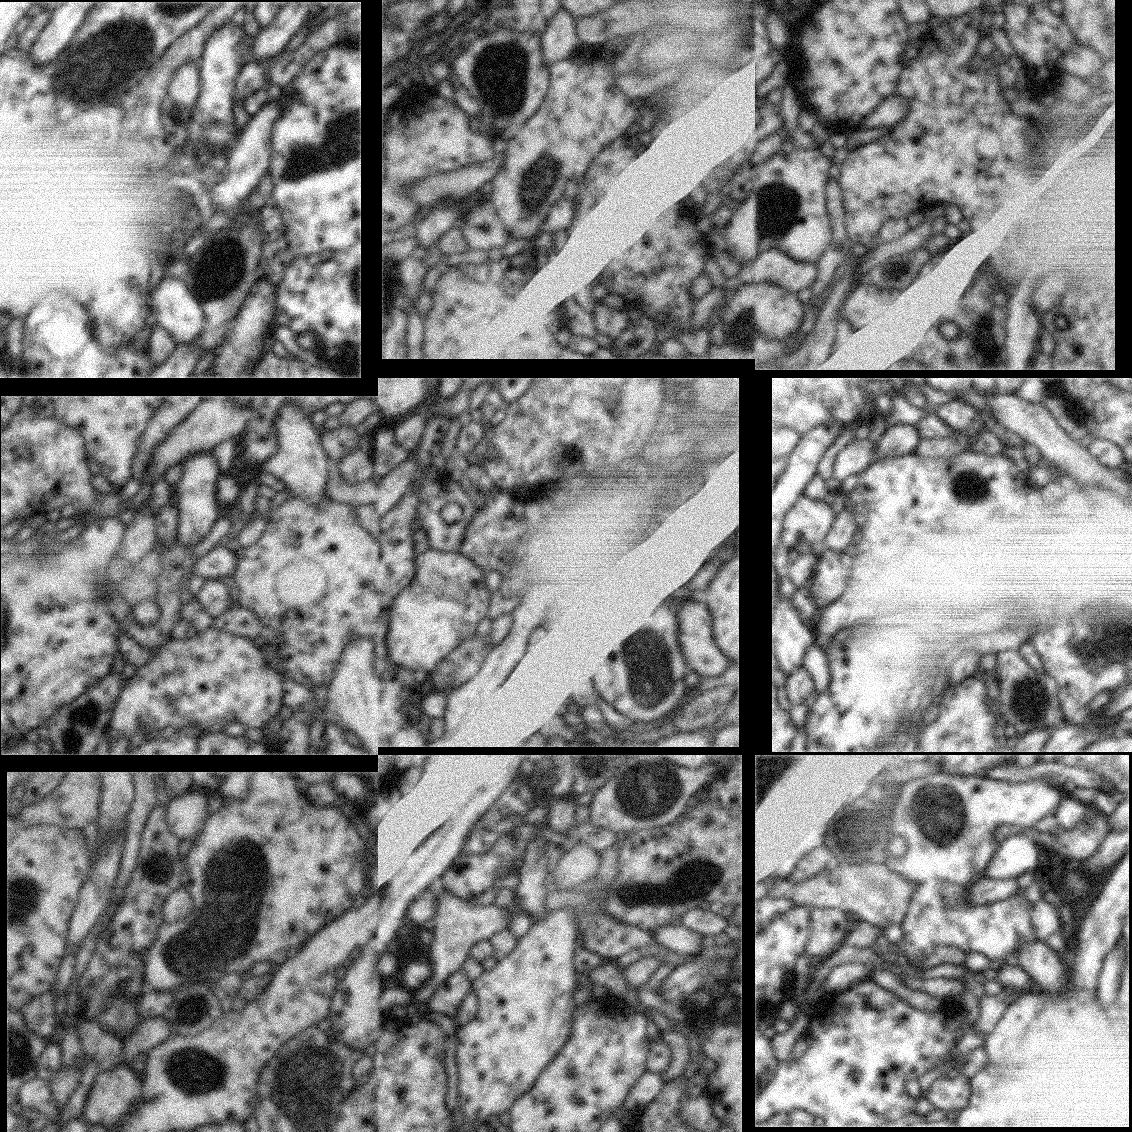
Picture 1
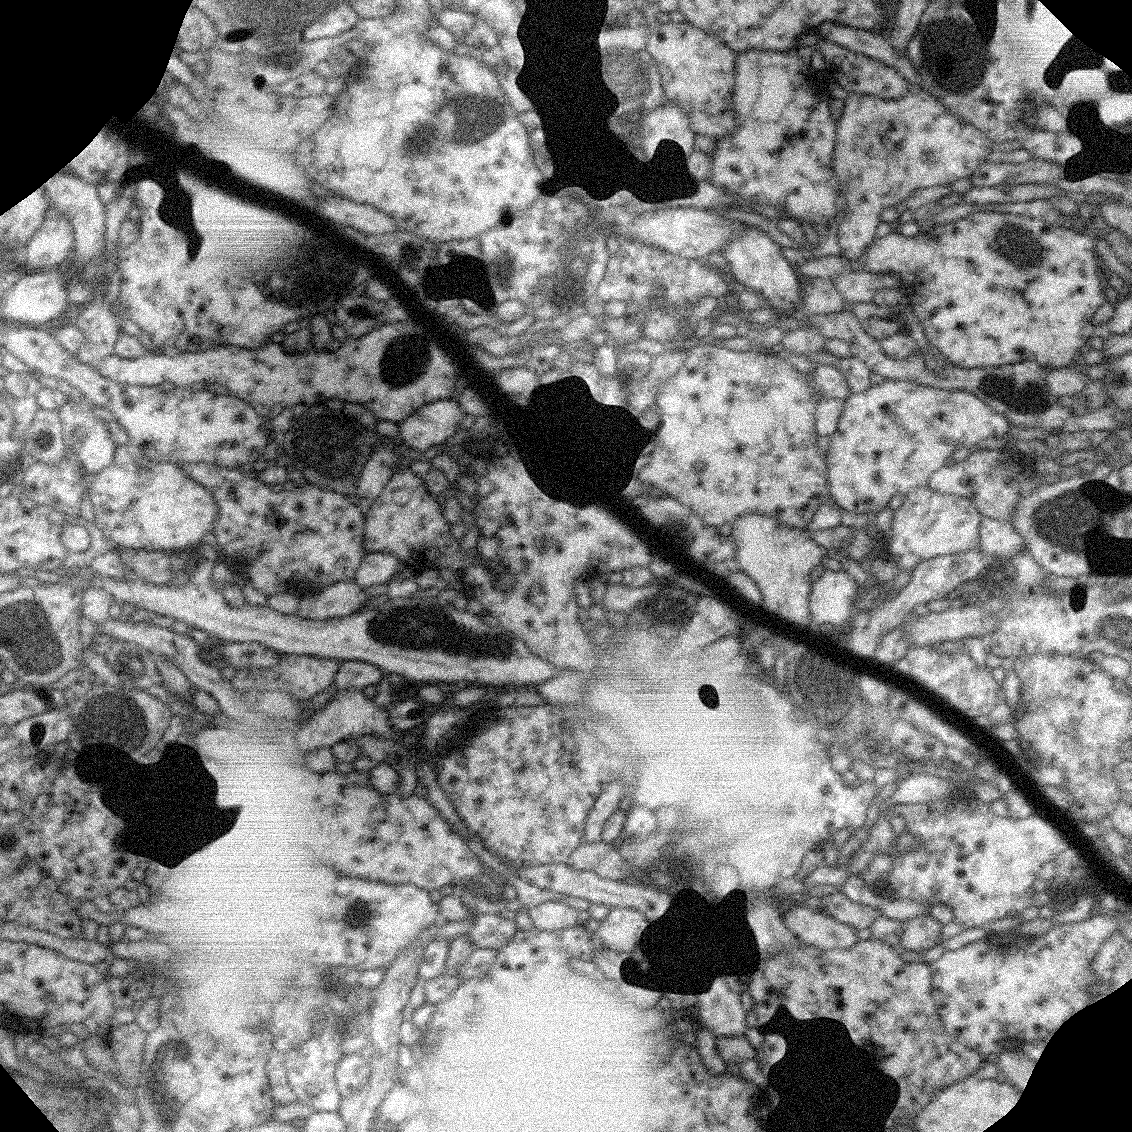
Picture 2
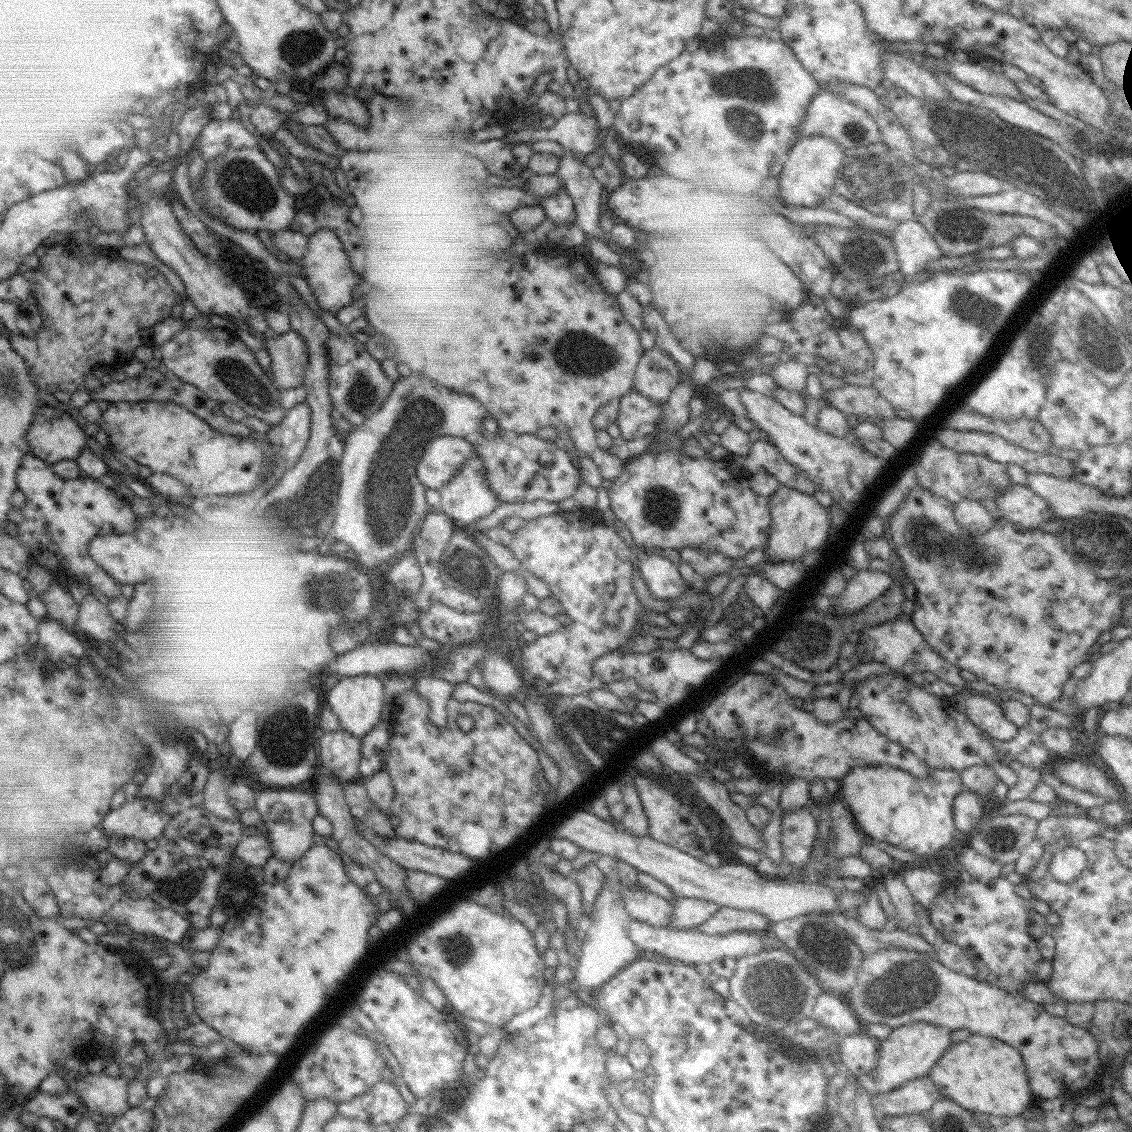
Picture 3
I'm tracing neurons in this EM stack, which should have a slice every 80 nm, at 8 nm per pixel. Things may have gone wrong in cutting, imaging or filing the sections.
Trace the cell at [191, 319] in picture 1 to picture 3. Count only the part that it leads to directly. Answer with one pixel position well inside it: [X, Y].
[810, 167]

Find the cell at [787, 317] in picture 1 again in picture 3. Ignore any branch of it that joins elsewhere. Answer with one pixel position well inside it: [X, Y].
[444, 457]

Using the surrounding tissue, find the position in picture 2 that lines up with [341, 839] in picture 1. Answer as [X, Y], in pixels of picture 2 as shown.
[142, 286]

